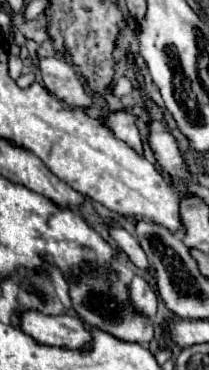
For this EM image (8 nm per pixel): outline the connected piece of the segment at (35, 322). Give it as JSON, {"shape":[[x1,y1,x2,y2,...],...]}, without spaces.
{"shape":[[26,311,22,315,20,329,44,345,64,347,64,349,84,349,84,351,92,347,90,329,74,315,44,317,38,311]]}

